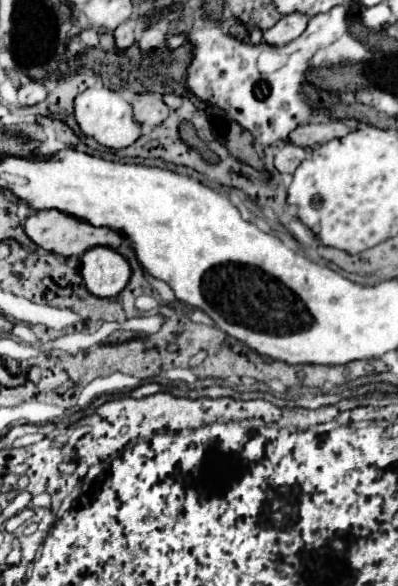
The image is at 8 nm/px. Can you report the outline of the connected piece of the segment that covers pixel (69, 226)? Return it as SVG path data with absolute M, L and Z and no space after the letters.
M39 211L35 215L31 215L25 223L25 233L43 249L47 251L55 251L59 255L65 255L65 257L81 257L85 251L97 247L97 245L105 245L105 247L113 247L113 249L119 249L121 243L125 241L125 237L115 231L115 229L109 229L109 227L95 227L83 219L77 219L73 215L67 215L67 213L61 213L61 211Z

